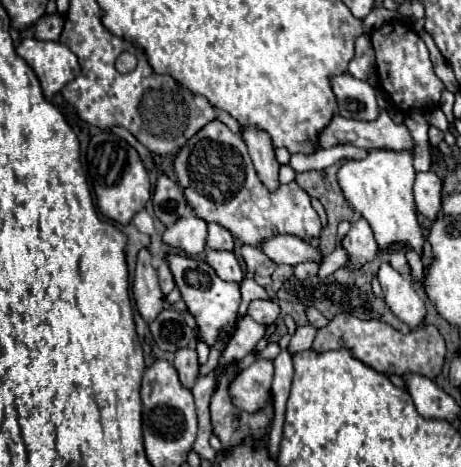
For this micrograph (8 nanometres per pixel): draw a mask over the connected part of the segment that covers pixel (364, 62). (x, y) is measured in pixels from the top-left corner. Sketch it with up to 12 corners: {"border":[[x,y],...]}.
{"border":[[371,39],[355,41],[355,57],[349,63],[353,77],[367,77],[375,69]]}

